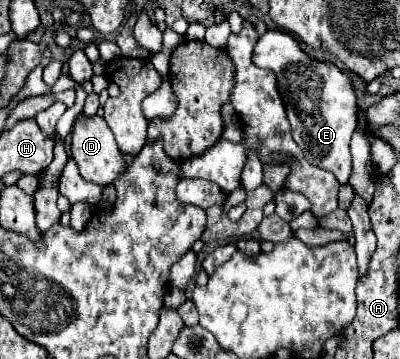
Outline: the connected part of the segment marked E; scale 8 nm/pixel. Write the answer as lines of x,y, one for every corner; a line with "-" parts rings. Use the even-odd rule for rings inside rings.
267,30
259,38
253,50
253,64
259,68
269,68
277,74
293,140
303,150
305,160
333,172
339,184
347,184
351,176
349,142
357,130
357,100
347,74
333,64
311,60
299,48
299,42
281,30

